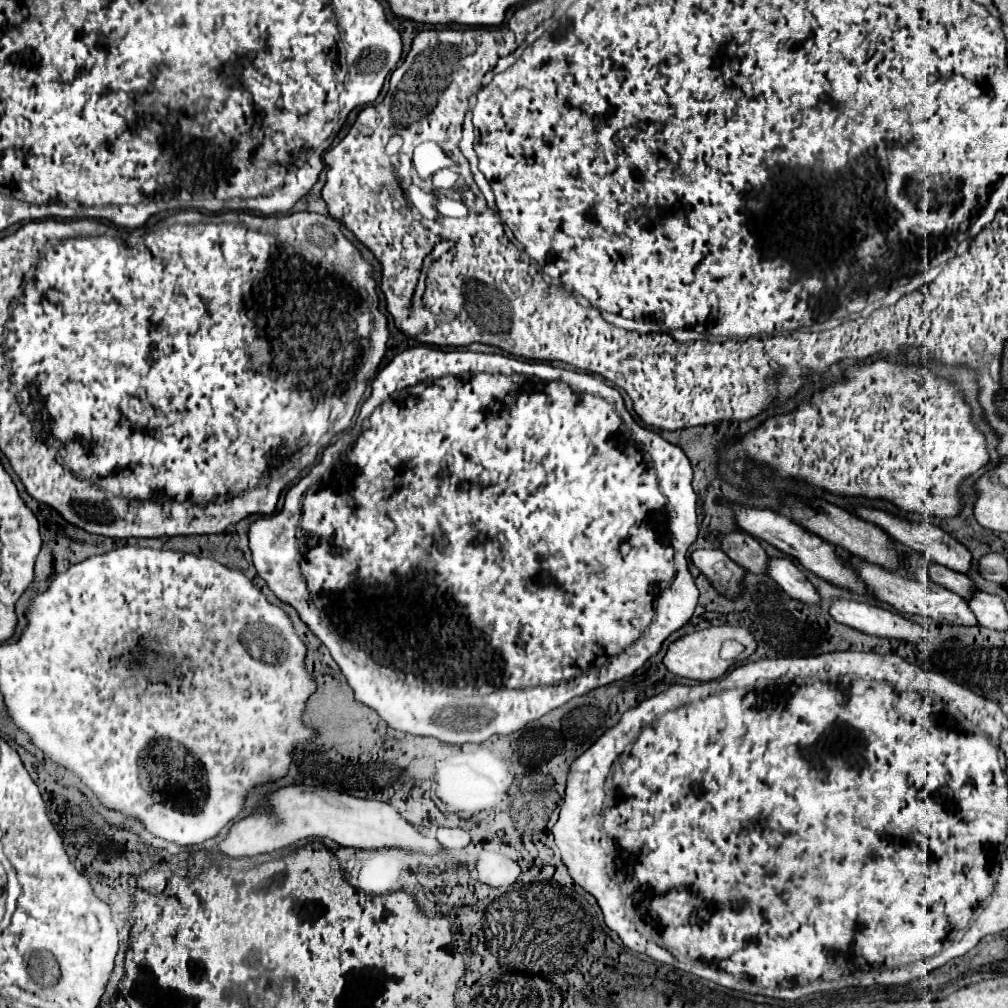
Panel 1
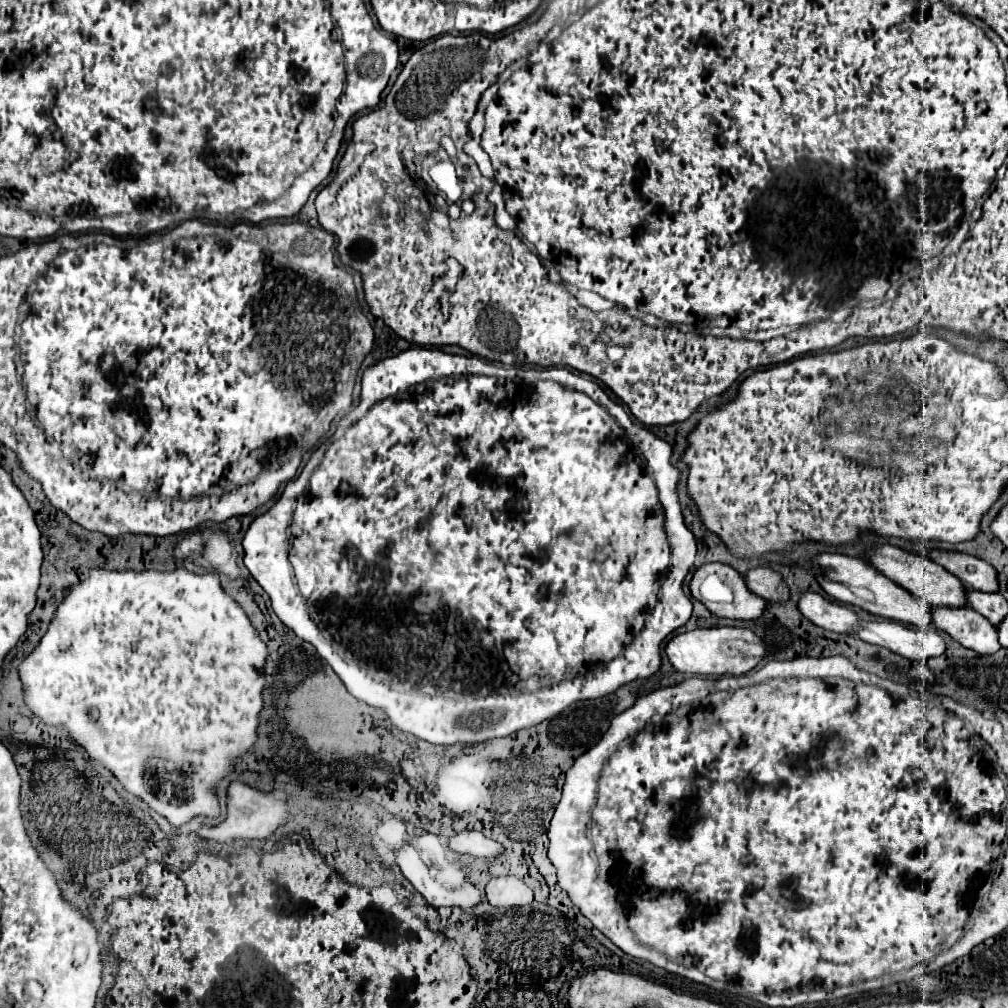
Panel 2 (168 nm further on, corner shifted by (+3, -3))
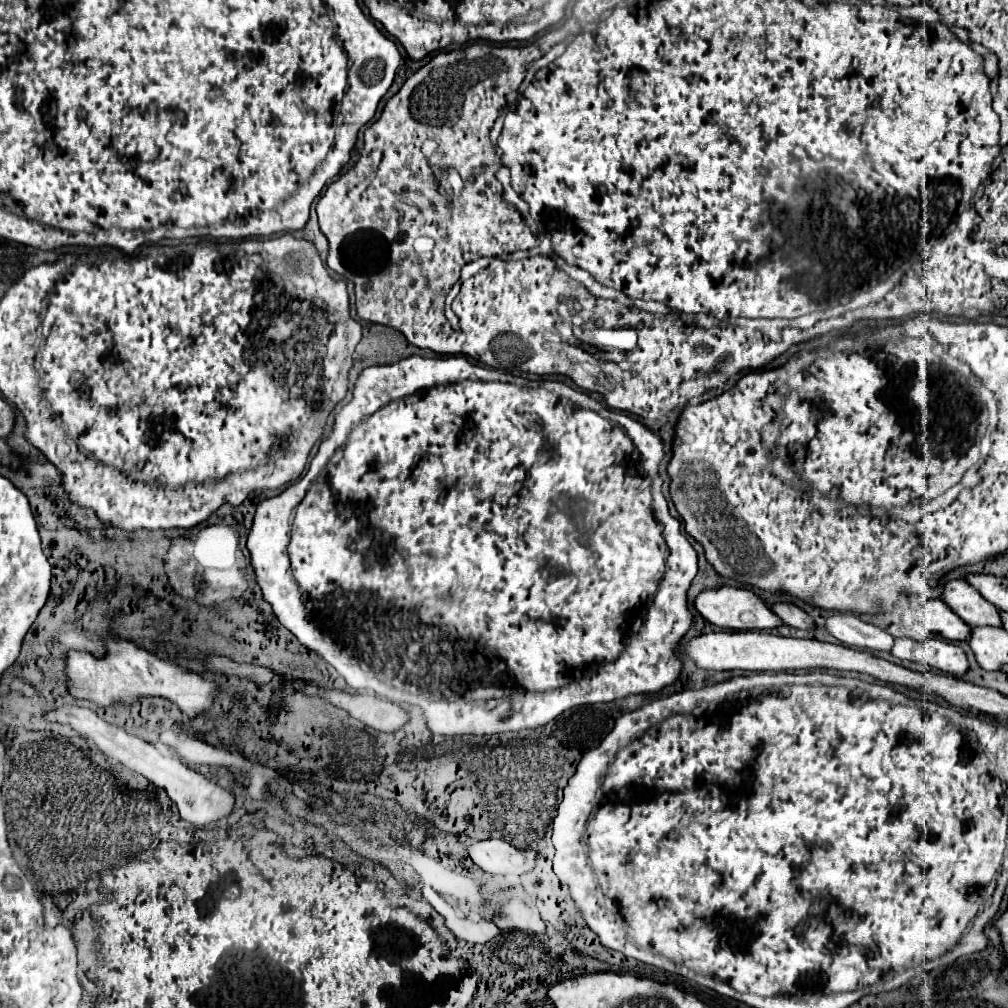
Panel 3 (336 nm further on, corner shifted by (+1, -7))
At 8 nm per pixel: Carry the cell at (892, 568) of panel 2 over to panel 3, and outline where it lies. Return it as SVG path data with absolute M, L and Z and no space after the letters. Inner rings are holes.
M949 580L943 586L941 600L965 622L971 626L1001 626L997 608L989 604L973 586L965 580Z

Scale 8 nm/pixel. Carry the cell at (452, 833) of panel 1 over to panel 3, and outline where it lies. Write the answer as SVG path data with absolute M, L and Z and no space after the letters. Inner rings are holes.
M479 840L469 846L471 860L489 874L521 876L535 866L533 850L517 850L505 840Z

